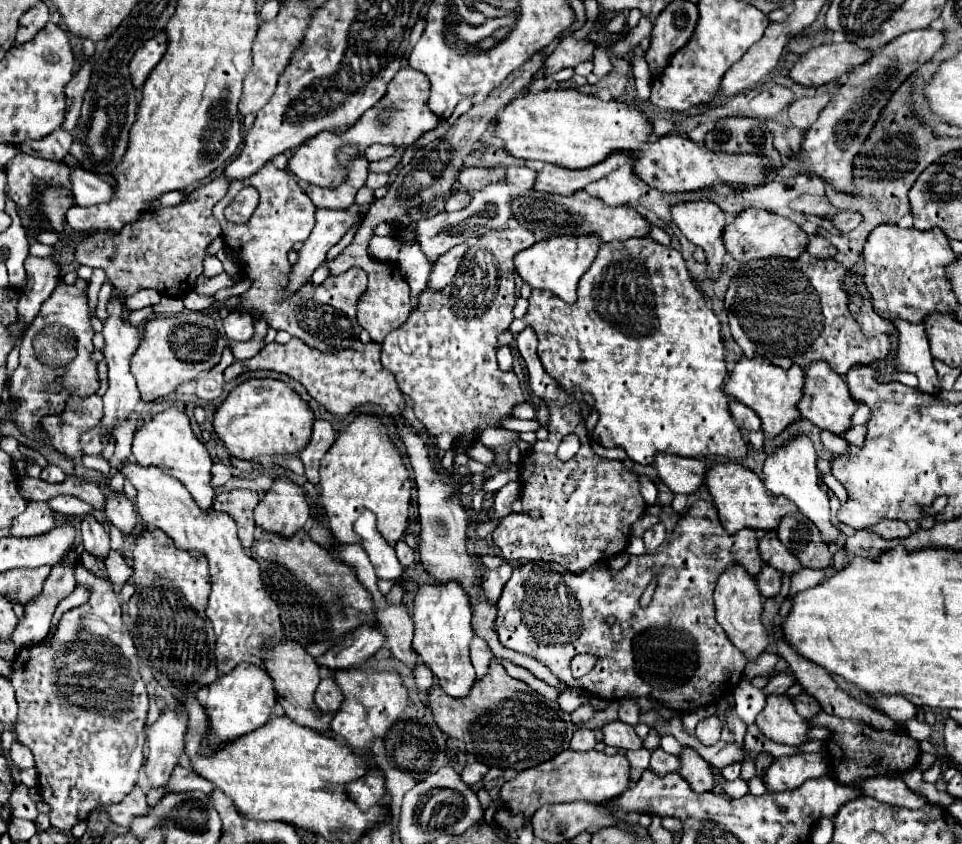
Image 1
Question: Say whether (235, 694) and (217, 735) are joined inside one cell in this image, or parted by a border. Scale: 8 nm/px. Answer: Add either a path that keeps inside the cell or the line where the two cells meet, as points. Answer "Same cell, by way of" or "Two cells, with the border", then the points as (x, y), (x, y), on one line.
Same cell, by way of (229, 715)

